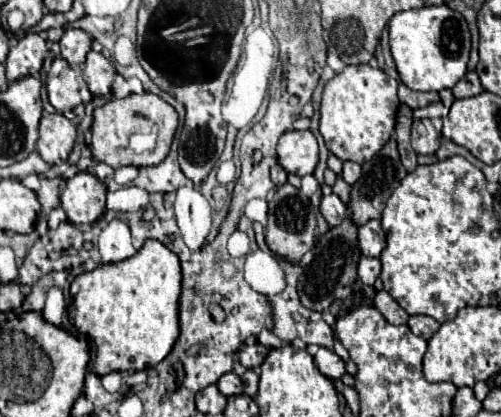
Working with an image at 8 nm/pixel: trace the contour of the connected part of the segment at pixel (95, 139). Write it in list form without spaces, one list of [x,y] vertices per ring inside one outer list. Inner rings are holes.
[[[132,93],[124,99],[112,97],[108,103],[104,103],[102,107],[94,109],[94,123],[92,123],[92,155],[96,161],[104,161],[108,163],[112,169],[118,169],[122,165],[134,165],[134,167],[152,167],[158,165],[160,161],[164,161],[164,157],[170,151],[174,133],[178,127],[178,113],[176,109],[166,103],[162,97],[154,95],[154,93]],[[138,123],[144,125],[156,125],[156,145],[152,151],[136,151],[128,145],[128,127],[132,131],[132,127],[136,127],[134,131],[138,133]]]

